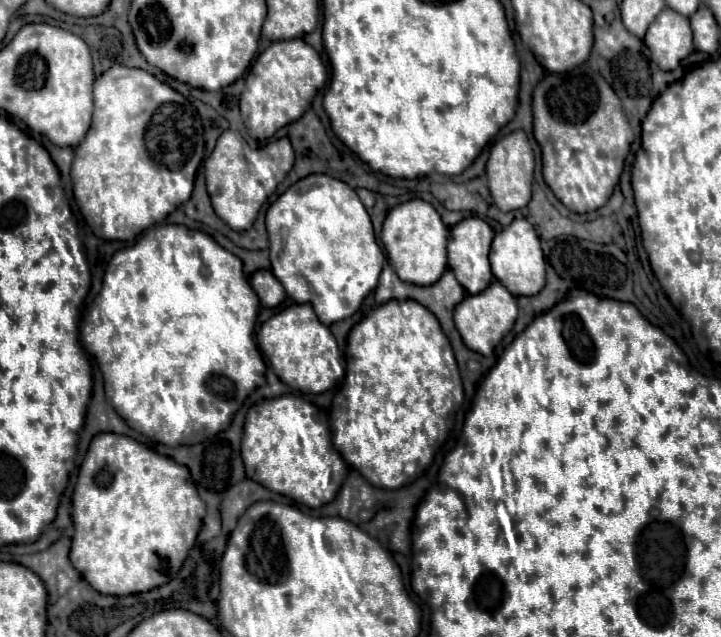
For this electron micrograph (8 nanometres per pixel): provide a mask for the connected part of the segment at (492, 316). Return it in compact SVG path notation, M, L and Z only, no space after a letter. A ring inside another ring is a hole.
M491 282L491 286L487 286L487 290L483 290L481 294L465 296L465 300L457 304L453 318L455 318L455 328L459 330L465 346L483 356L491 356L495 346L513 328L517 320L517 300L501 282Z

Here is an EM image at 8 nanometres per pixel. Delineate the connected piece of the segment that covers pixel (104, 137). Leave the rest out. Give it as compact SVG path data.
M111 66L93 86L95 112L85 140L75 148L71 180L75 202L91 230L103 240L133 240L149 226L167 218L177 206L189 200L194 178L203 160L203 126L197 110L173 88L159 82L153 74Z

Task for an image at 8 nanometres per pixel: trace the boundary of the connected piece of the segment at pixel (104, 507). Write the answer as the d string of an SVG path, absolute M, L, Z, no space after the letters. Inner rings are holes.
M99 434L93 438L89 452L79 468L77 486L73 492L73 544L71 564L81 576L101 594L129 596L153 590L167 584L181 568L189 550L195 544L205 504L199 498L191 474L185 466L165 458L145 444L119 434Z

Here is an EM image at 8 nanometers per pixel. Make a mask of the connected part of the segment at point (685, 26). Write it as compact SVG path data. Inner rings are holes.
M665 8L645 34L645 46L661 70L675 70L681 60L693 52L693 34L689 18Z

